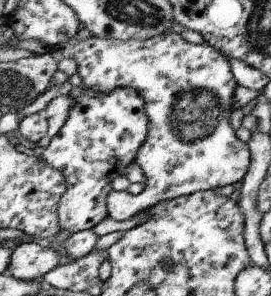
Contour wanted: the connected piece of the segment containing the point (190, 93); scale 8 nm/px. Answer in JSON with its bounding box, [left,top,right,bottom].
[49,32,250,220]

